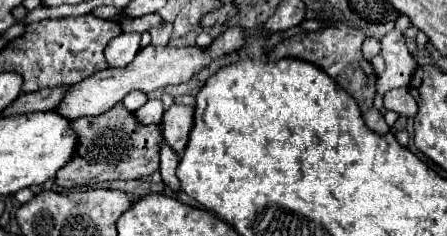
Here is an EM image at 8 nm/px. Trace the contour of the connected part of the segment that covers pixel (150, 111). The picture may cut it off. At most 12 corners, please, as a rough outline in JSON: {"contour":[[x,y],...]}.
{"contour":[[147,100],[135,112],[139,124],[159,124],[163,116],[161,100]]}

